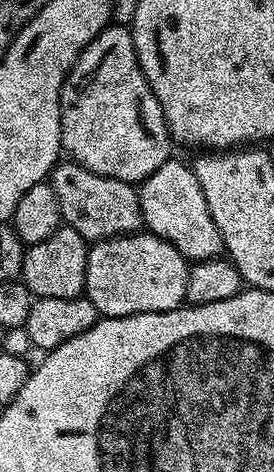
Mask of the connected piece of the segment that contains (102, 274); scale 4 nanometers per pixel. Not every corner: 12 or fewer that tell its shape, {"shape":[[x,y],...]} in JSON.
{"shape":[[158,235],[92,244],[84,298],[114,319],[185,303],[190,260]]}

